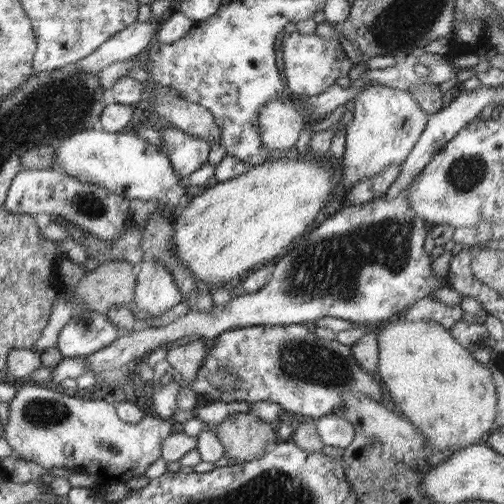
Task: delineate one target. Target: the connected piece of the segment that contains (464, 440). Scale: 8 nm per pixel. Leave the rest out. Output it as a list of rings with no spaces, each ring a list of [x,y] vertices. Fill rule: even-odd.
[[[393,319],[393,323],[384,326],[378,332],[378,366],[382,388],[388,390],[392,402],[410,419],[418,431],[427,437],[427,446],[433,451],[456,450],[484,442],[495,426],[497,394],[494,377],[488,364],[479,363],[474,355],[463,347],[444,325],[432,320],[421,320],[415,325],[403,319]]]

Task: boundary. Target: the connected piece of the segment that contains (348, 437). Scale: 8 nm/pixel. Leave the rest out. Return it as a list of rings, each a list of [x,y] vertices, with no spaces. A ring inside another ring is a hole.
[[[332,412],[315,420],[316,430],[325,446],[350,447],[354,441],[354,427],[339,413]]]

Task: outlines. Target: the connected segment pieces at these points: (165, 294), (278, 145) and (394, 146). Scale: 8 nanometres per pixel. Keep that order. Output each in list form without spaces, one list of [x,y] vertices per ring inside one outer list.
[[[145,257],[141,267],[132,301],[133,308],[139,314],[152,313],[160,316],[183,304],[182,292],[178,289],[173,274],[163,263]]]
[[[281,95],[268,104],[262,104],[258,123],[262,143],[271,152],[269,159],[279,159],[294,153],[298,135],[307,121],[297,110],[292,97]]]
[[[376,82],[364,85],[353,101],[352,122],[345,130],[346,150],[339,168],[344,185],[351,188],[388,166],[401,166],[420,140],[430,115],[402,89]]]

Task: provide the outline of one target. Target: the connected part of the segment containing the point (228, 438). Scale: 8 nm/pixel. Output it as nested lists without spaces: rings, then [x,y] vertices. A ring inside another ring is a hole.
[[[250,412],[230,415],[212,429],[224,446],[224,456],[240,463],[262,457],[277,441],[272,425]]]

